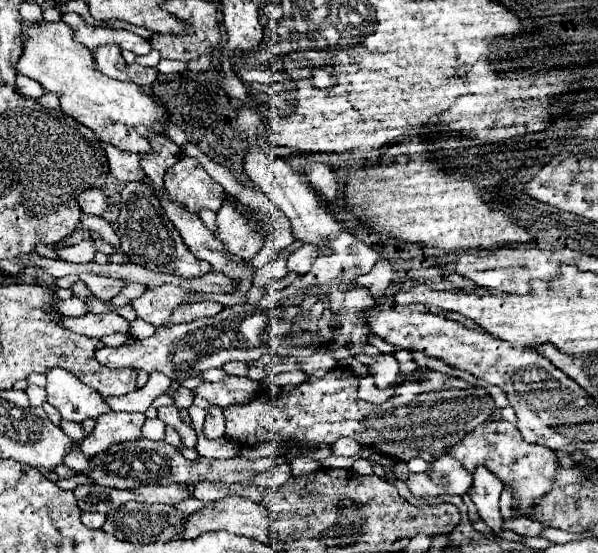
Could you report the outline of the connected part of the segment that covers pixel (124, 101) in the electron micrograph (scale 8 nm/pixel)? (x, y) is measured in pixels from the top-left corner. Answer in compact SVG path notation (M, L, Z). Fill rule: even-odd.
M22 20L22 30L24 54L16 64L16 72L40 82L48 92L58 94L60 108L94 130L102 142L126 152L148 154L152 152L148 134L166 136L170 114L164 102L156 94L146 94L138 84L112 80L100 74L94 64L94 54L74 40L74 30L66 22L26 24Z

